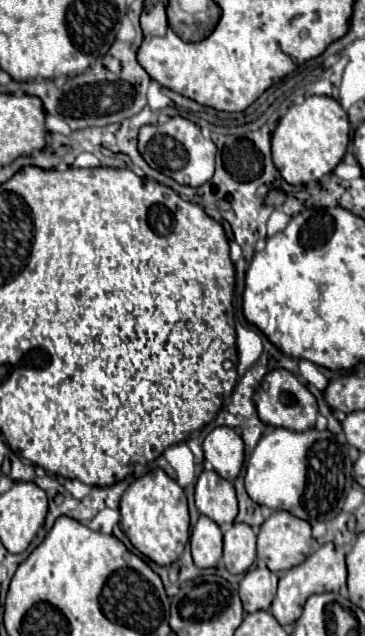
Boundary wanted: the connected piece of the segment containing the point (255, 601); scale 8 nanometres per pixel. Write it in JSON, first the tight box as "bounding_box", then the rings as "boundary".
{"bounding_box":[239,567,279,613],"boundary":[[[253,567],[239,583],[239,597],[247,613],[269,609],[276,595],[279,578],[267,567]]]}

